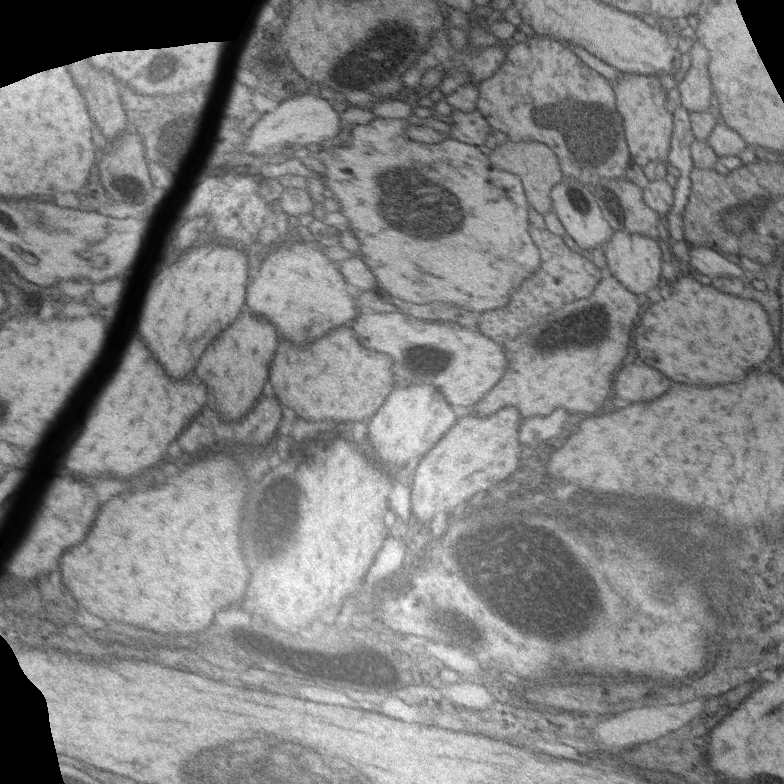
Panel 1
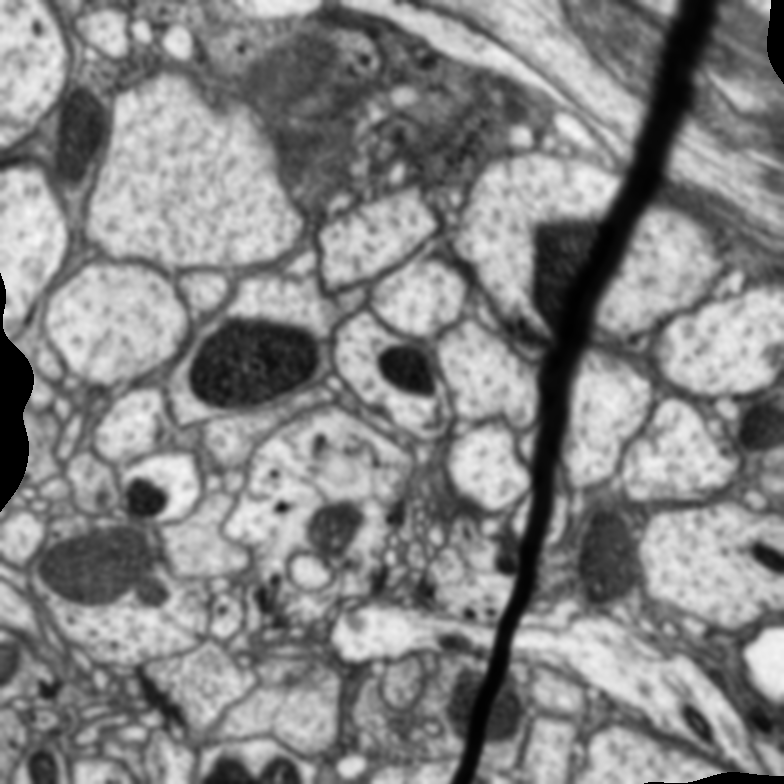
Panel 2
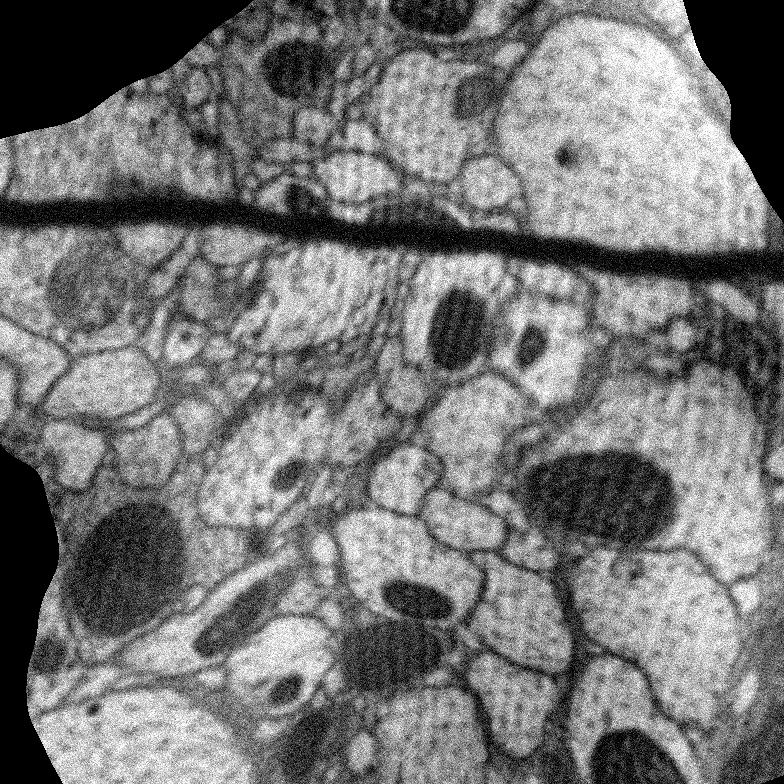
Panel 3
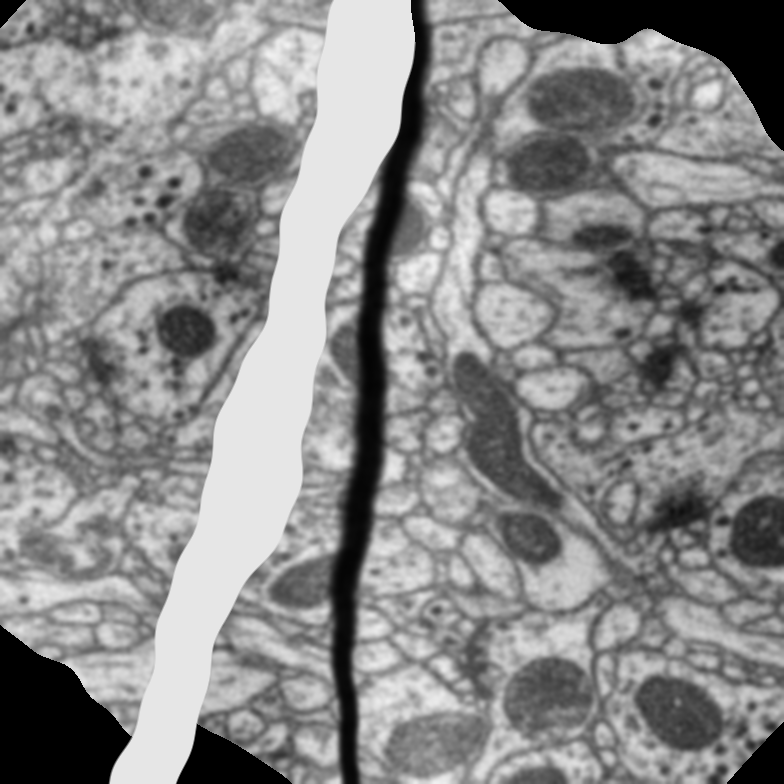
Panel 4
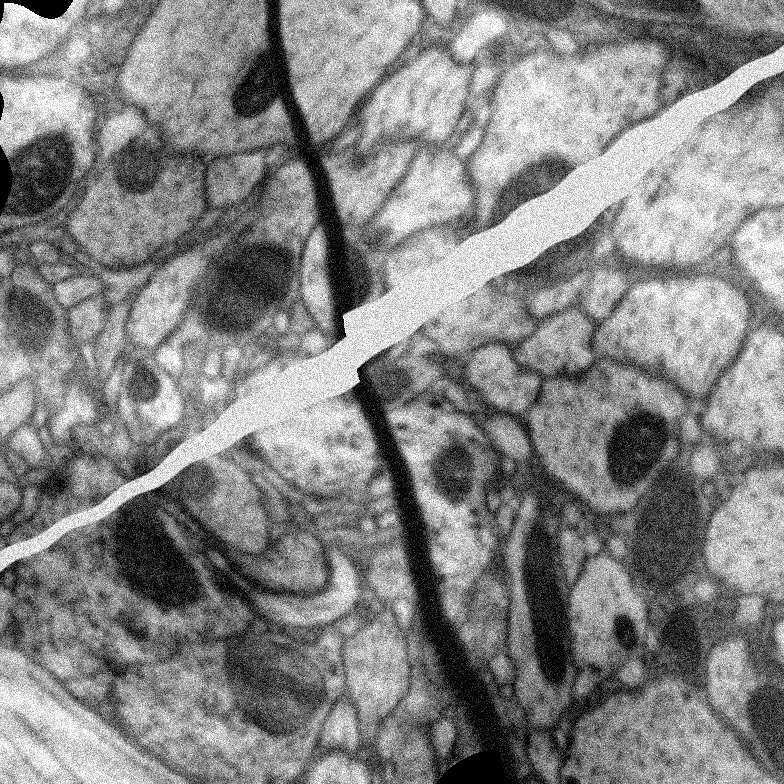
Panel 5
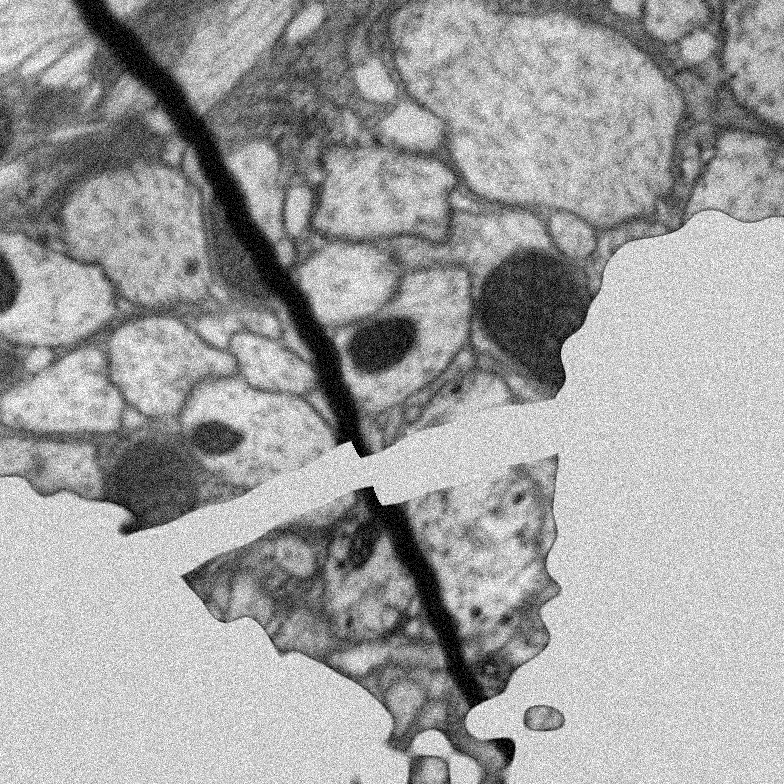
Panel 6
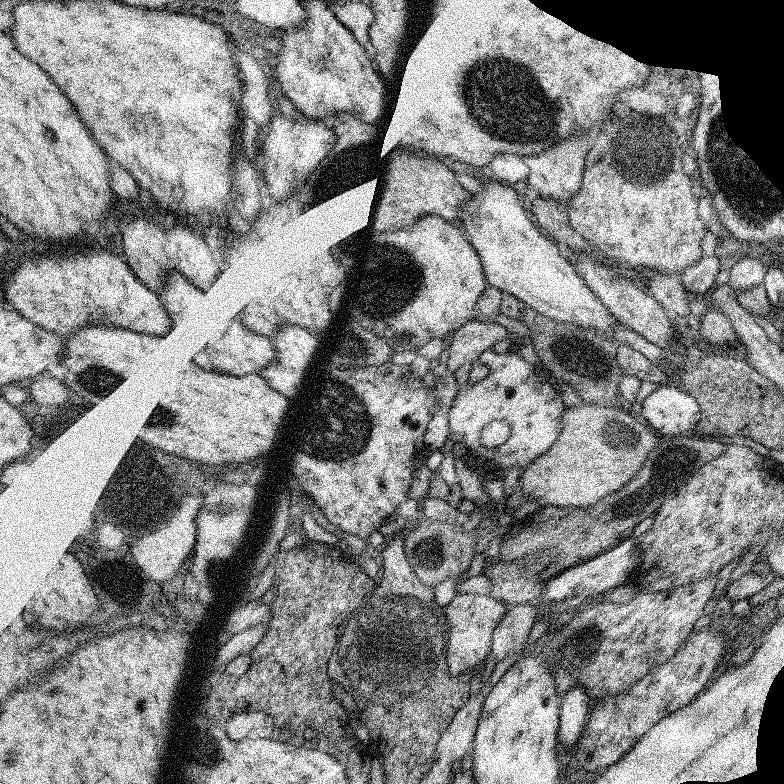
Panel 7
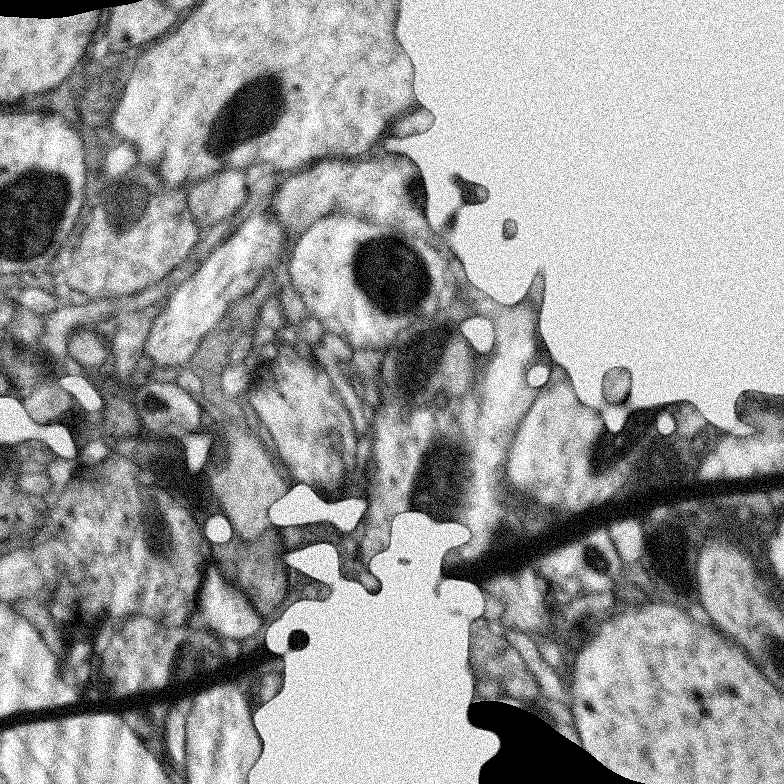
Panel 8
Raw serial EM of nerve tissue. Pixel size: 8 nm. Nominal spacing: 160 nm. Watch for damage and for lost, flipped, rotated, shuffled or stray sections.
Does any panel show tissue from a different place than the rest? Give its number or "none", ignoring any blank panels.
4

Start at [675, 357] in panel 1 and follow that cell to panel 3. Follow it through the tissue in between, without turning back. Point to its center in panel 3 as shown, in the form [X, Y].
[431, 121]

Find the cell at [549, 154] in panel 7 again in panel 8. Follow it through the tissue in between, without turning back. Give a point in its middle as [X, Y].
[217, 197]

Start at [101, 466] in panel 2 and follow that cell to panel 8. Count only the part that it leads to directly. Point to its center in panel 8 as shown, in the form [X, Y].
[86, 350]

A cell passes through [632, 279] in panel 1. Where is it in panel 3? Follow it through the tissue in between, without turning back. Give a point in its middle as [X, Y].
[351, 177]

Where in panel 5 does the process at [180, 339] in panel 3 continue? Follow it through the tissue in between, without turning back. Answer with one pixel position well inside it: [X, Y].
[294, 610]

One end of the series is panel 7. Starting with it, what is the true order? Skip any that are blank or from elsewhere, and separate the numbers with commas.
7, 8, 5, 3, 6, 2, 1

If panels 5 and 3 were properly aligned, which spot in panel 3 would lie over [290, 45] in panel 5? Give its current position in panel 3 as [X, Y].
[658, 197]

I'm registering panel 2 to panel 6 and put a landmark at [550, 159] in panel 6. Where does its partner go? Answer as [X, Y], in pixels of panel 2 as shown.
[220, 193]

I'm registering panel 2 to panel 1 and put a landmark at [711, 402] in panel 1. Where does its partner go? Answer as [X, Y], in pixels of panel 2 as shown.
[142, 262]

